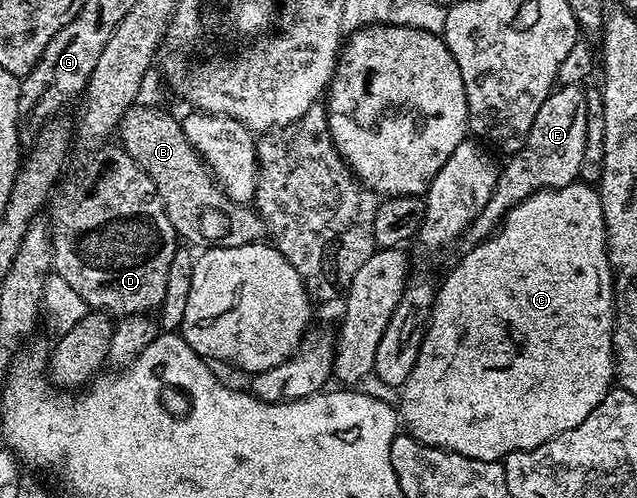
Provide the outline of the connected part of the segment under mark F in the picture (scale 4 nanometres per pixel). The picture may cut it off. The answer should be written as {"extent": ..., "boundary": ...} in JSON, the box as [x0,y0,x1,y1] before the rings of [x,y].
{"extent":[468,86,585,244],"boundary":[[[559,86],[540,105],[536,121],[528,133],[526,143],[519,151],[509,156],[510,164],[501,168],[495,189],[484,205],[483,211],[470,223],[468,238],[471,244],[489,239],[498,229],[507,211],[511,211],[520,201],[533,195],[535,191],[557,189],[575,182],[583,160],[585,147],[585,93],[581,86]]]}

